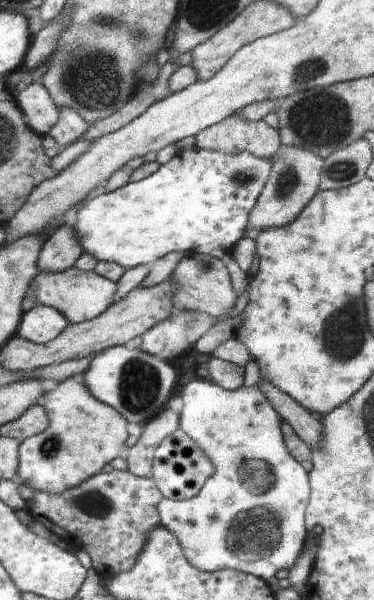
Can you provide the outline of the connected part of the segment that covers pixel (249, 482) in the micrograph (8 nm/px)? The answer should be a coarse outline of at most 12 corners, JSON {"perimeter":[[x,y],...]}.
{"perimeter":[[256,386],[183,388],[215,472],[163,498],[203,572],[268,581],[303,550],[311,475]]}

